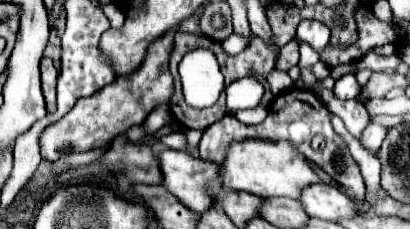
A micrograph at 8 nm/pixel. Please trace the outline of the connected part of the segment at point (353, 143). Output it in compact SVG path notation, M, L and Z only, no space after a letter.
M330 114L330 118L332 118L332 126L334 126L336 134L344 138L344 142L350 148L352 158L358 162L358 166L362 170L362 176L366 182L366 202L372 206L378 198L378 188L380 188L380 162L376 156L370 156L370 152L360 146L360 142L346 130L344 122L338 116Z

